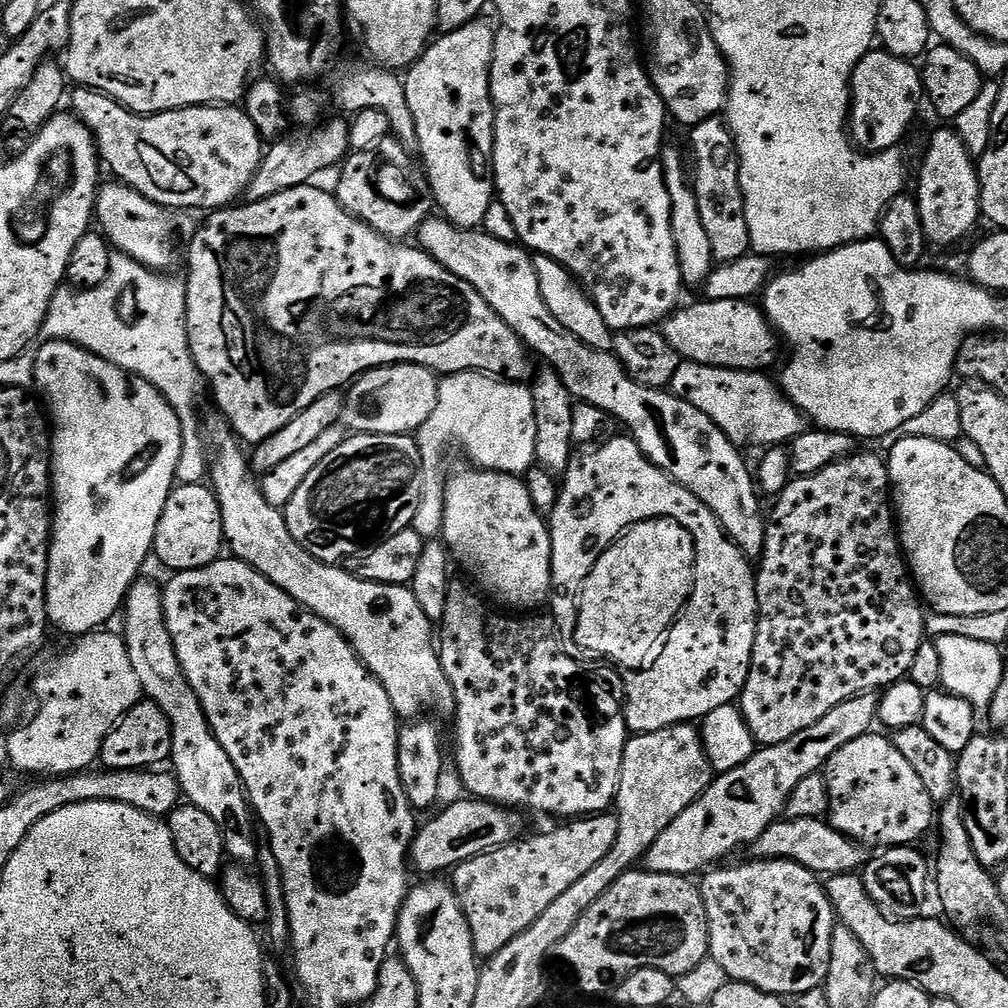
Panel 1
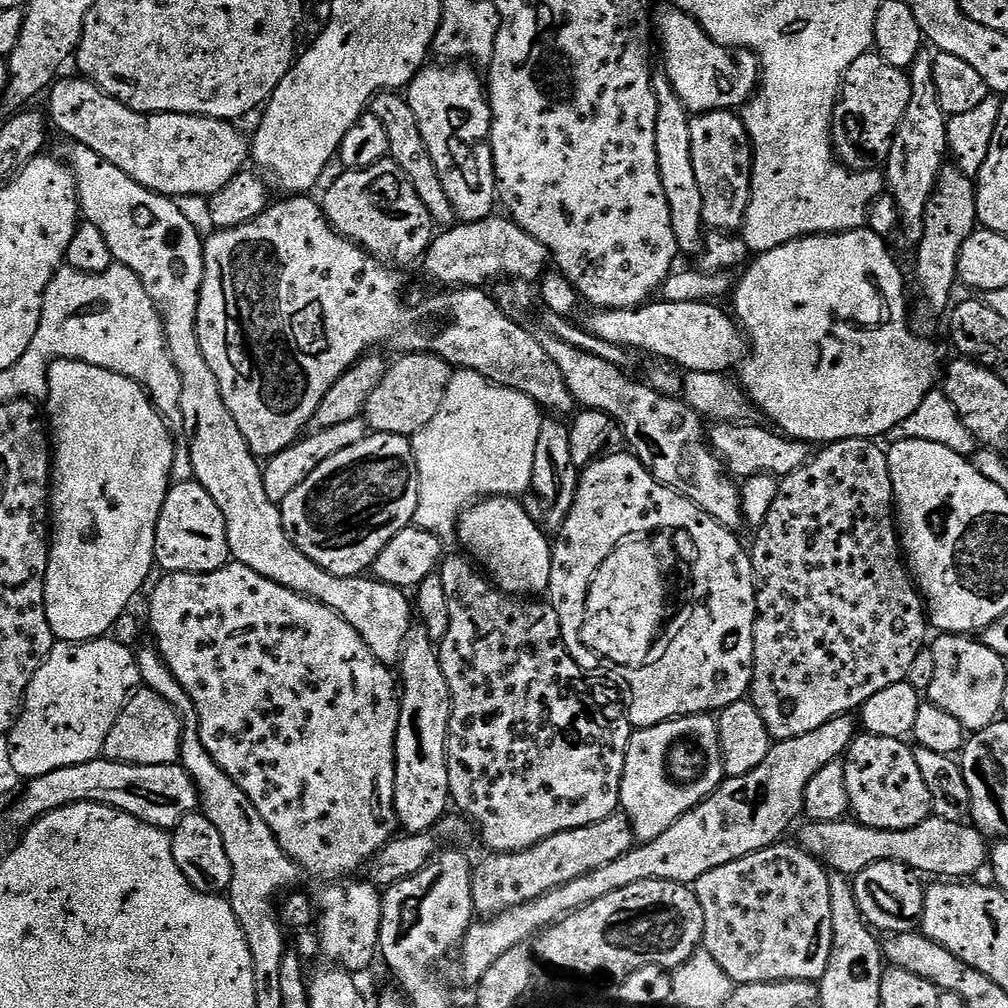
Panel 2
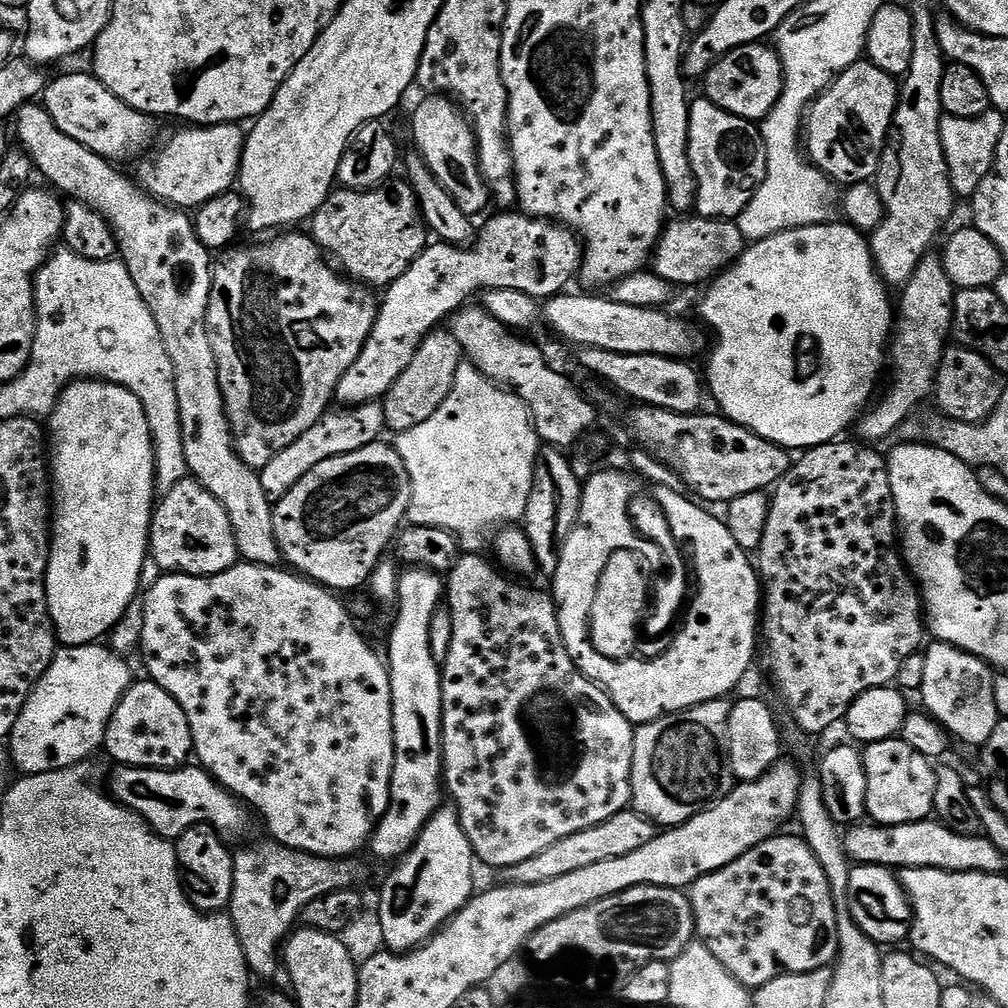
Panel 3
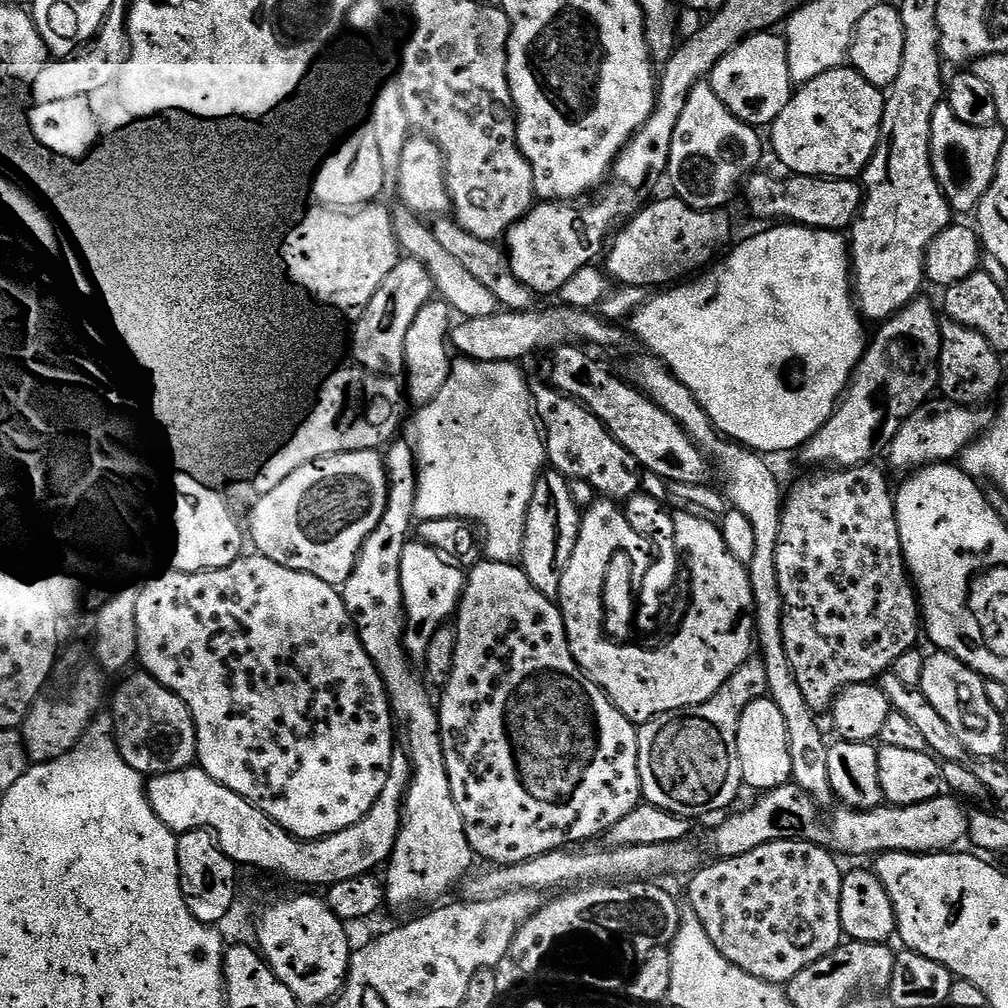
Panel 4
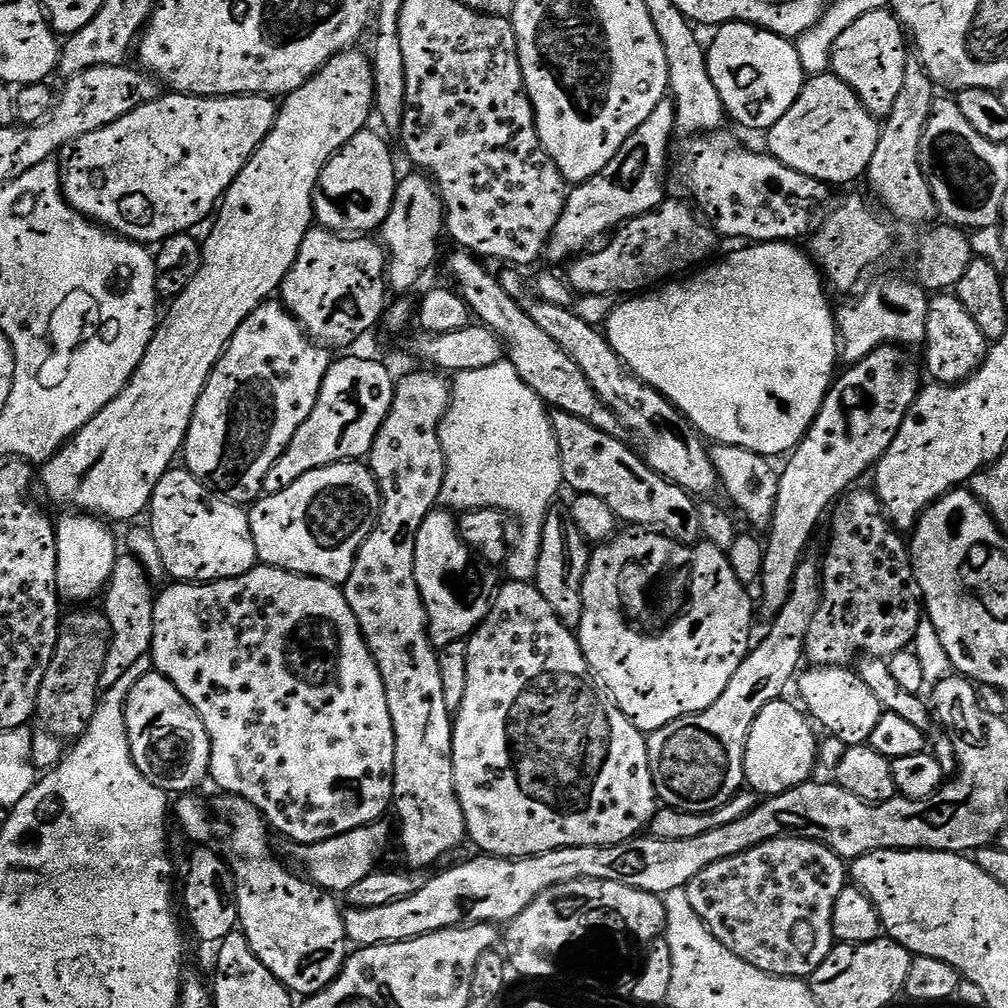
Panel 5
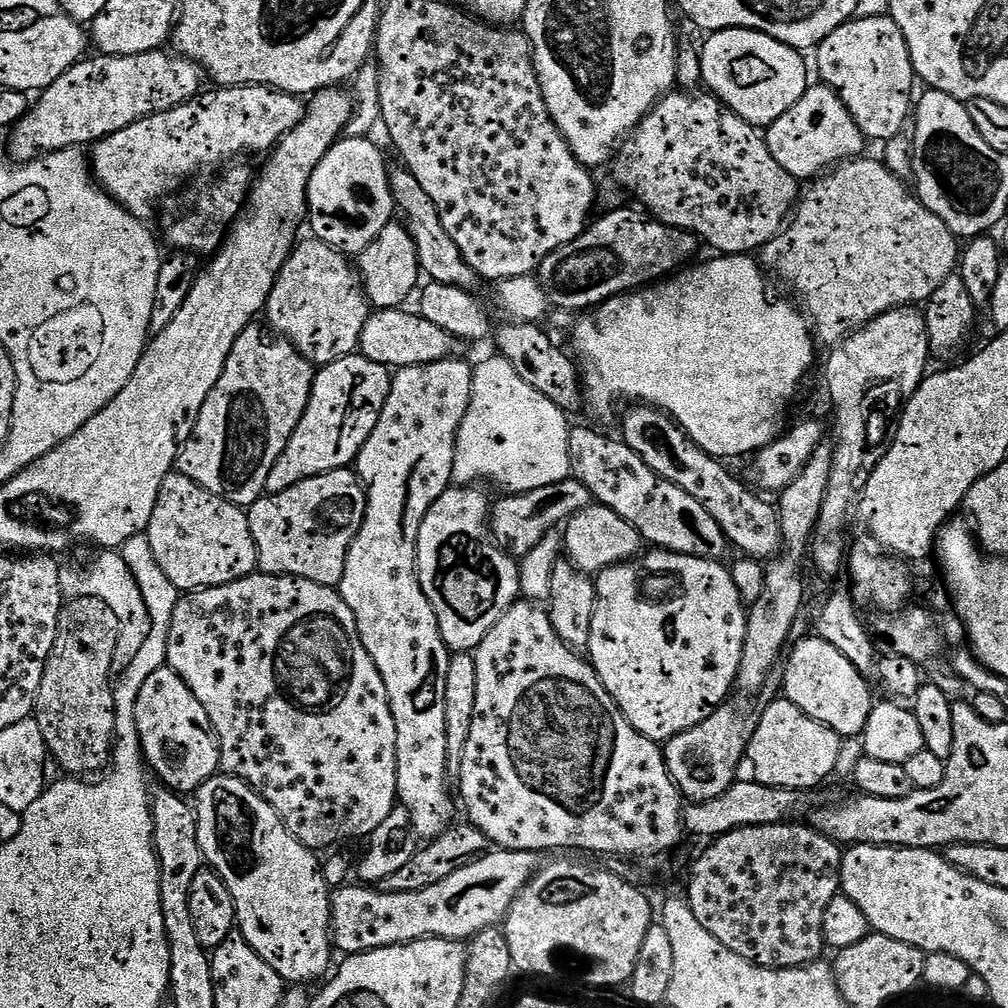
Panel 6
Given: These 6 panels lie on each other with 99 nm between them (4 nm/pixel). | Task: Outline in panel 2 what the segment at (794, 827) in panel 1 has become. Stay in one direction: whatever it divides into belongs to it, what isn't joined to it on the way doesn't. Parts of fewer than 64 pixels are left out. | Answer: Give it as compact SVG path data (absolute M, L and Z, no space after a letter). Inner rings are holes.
M931 815L910 830L878 830L852 818L830 822L805 823L800 832L799 847L831 871L855 878L874 862L898 862L917 874L933 872L936 878L972 878L980 867L988 864L989 841L983 832L968 824L946 822Z

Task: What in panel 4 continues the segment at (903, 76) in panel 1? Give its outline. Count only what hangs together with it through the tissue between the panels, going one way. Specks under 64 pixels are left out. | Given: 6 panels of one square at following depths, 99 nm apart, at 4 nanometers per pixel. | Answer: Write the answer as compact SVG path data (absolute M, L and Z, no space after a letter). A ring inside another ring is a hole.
M841 66L826 70L826 74L818 74L818 78L803 85L795 93L794 99L784 107L780 117L770 125L771 151L772 148L776 151L777 158L789 168L789 173L798 176L824 176L828 180L856 180L863 177L882 143L885 103L885 93L871 84L858 69Z

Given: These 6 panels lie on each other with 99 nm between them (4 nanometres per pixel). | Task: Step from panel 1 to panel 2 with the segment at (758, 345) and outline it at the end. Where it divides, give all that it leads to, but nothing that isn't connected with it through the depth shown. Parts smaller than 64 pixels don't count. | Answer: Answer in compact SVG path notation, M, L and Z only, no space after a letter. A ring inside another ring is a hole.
M702 301L678 302L677 304L658 302L645 303L639 308L610 308L607 310L593 311L593 316L586 321L587 327L598 338L616 344L625 350L637 348L640 352L649 352L660 360L669 360L680 368L685 368L685 373L692 372L718 372L727 373L727 368L735 369L741 363L746 352L746 340L738 327L737 321L728 316L719 308L716 302L704 303Z

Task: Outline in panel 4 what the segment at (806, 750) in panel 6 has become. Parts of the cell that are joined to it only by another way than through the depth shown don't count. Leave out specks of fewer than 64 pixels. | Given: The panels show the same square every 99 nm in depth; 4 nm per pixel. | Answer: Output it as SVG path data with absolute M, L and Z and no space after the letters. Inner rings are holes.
M771 698L755 700L740 716L738 724L738 762L742 762L742 778L747 787L771 790L792 780L790 738L786 718Z

